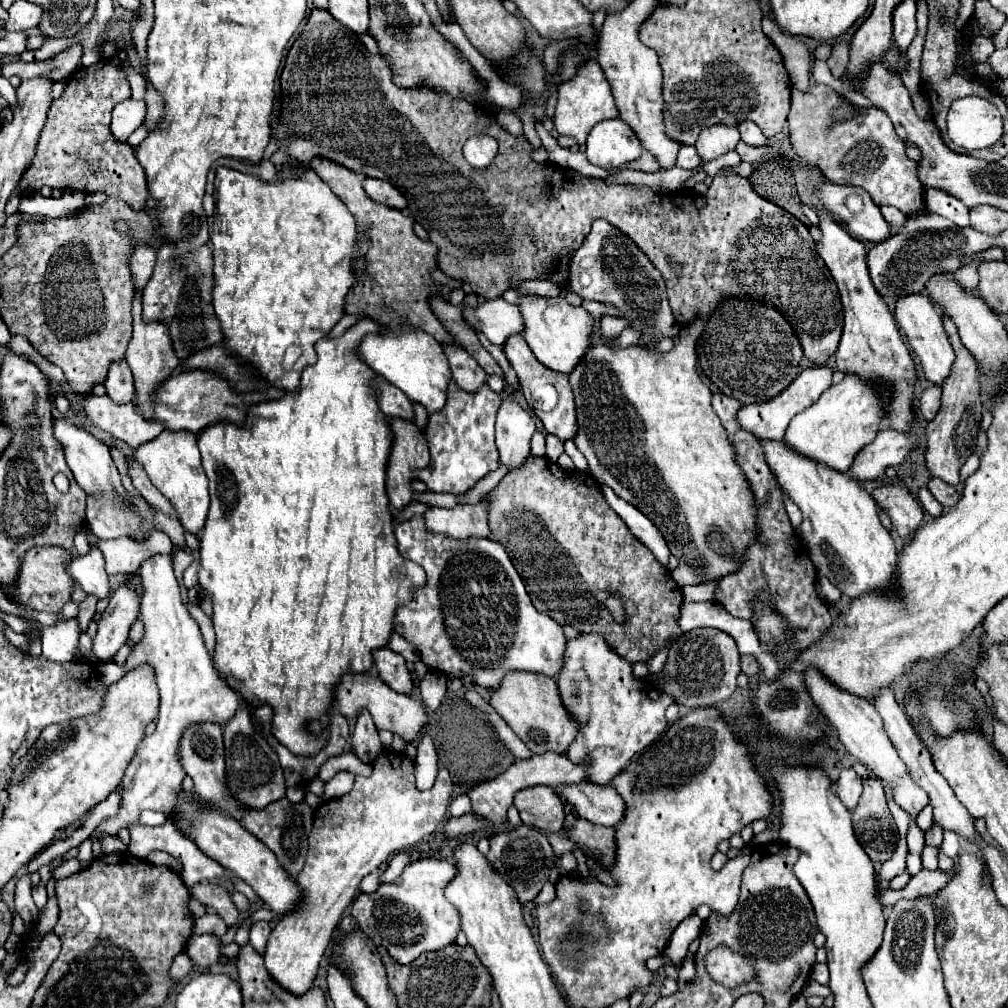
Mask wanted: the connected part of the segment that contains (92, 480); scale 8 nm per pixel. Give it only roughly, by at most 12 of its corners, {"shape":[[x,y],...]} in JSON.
{"shape":[[64,418],[54,436],[86,496],[110,496],[142,520],[150,538],[154,512],[122,486],[108,446]]}

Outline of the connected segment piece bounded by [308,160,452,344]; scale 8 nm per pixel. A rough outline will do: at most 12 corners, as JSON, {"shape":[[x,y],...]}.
{"shape":[[308,164],[342,198],[370,248],[355,262],[346,314],[406,318],[452,342],[428,308],[436,246],[414,220],[366,196],[366,176]]}

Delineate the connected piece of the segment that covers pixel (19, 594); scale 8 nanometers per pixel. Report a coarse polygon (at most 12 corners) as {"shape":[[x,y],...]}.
{"shape":[[34,546],[20,564],[12,602],[58,612],[74,582],[72,552]]}

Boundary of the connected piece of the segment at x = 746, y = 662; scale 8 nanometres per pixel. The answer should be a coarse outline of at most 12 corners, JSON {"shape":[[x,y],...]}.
{"shape":[[742,656],[742,672],[758,676],[760,664],[754,656]]}

